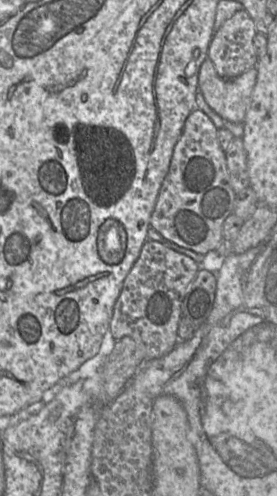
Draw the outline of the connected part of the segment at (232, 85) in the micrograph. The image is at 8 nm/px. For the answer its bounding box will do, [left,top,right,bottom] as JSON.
[198,58,256,124]

